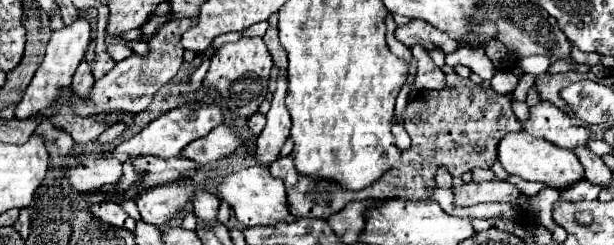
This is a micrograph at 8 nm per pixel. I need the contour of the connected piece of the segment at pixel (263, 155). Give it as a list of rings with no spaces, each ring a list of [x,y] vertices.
[[[278,75],[278,89],[274,93],[272,107],[266,115],[266,127],[256,139],[256,159],[260,165],[272,163],[280,155],[280,149],[284,147],[290,135],[292,123],[290,123],[290,113],[284,105],[286,91],[288,91],[288,81],[284,75]]]

